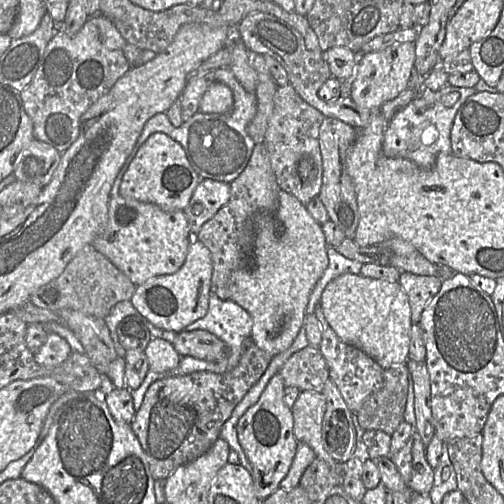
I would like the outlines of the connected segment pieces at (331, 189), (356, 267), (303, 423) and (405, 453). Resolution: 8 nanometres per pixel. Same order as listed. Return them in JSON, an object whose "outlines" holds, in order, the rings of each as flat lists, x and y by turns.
{"outlines":[[[325,118,319,129,319,146,322,156,322,186,318,198,323,203,328,218,345,235,352,238,355,234,359,211,353,182,345,171,345,162,358,135,358,129,336,118]],[[328,247,327,256,328,266,311,292,305,315,315,313,316,307,320,303,322,292,330,281,346,273,359,274,363,266,360,262,344,257,334,247]],[[302,391,291,408,293,415,293,432,296,440,307,444,314,451,316,459,327,462,337,475,342,475,343,464,332,459,322,445,322,421,325,412,325,398,321,392]],[[416,430,392,461,412,494,430,494,435,470,426,460,425,448]]]}

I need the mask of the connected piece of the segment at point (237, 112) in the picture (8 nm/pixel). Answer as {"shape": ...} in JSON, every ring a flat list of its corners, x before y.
{"shape":[[228,67,209,72,214,72,215,81,232,90,231,111,222,114,198,111,179,127,171,124,166,112,157,113,144,125,132,152,138,150,151,135,162,132,181,144,191,167,201,180,211,179,229,184,245,169,256,145,247,132,247,127,256,113,256,92,246,91]]}

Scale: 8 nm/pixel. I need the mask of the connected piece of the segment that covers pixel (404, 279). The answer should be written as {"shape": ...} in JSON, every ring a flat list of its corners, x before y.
{"shape":[[401,272,397,282,408,296,412,324,418,325,424,308,439,292,442,280,437,276]]}

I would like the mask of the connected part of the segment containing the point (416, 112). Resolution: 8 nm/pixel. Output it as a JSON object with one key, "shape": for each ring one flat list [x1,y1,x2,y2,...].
{"shape":[[445,86,438,91,423,90,416,99,398,111,384,130,382,151,386,157,404,158,430,170,439,155,451,154,450,133,457,111,465,100,477,93,475,87]]}

